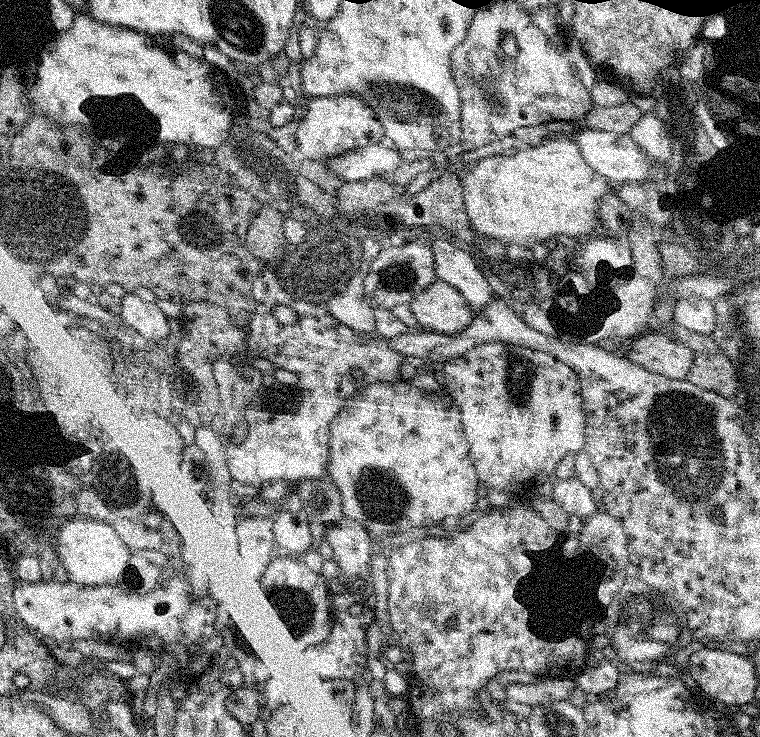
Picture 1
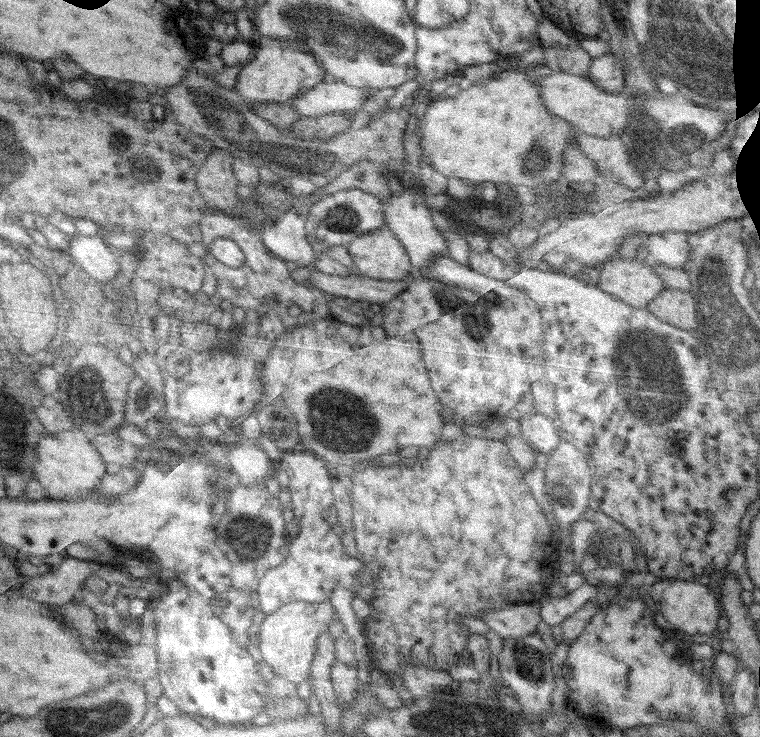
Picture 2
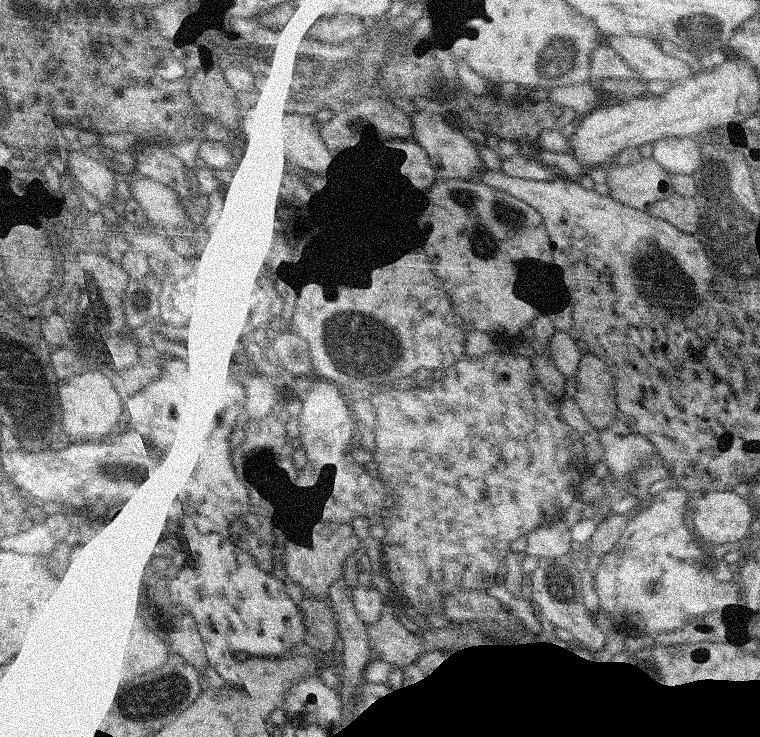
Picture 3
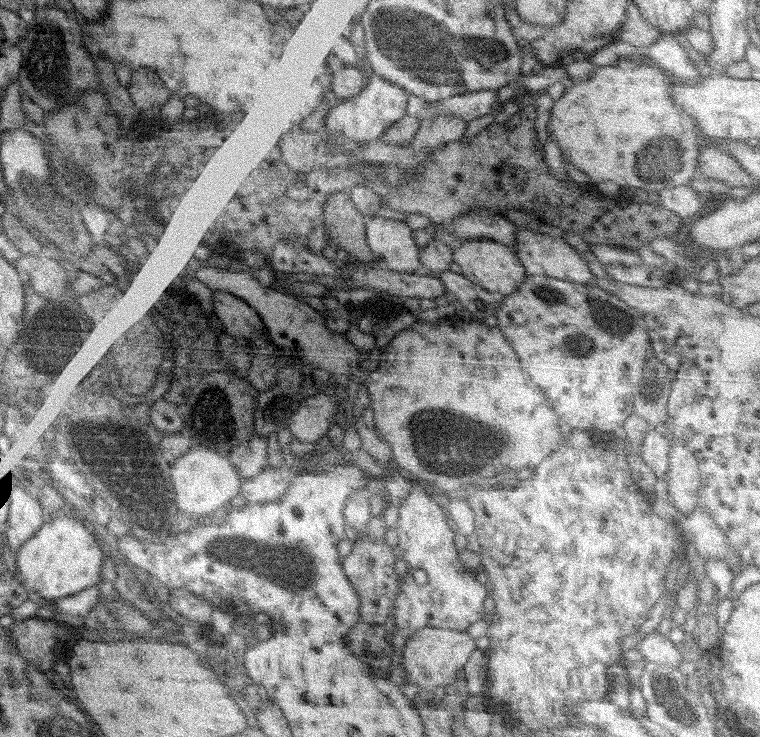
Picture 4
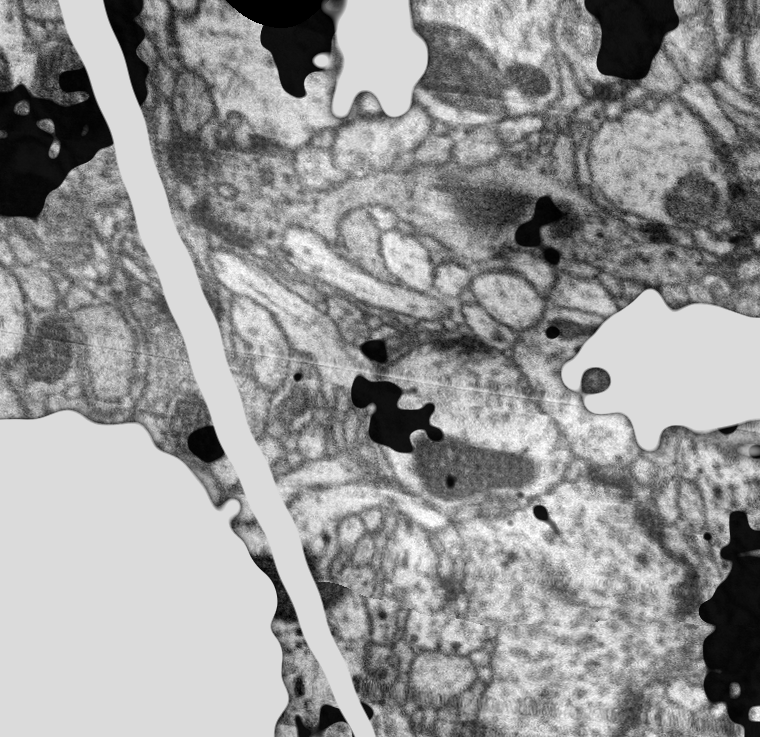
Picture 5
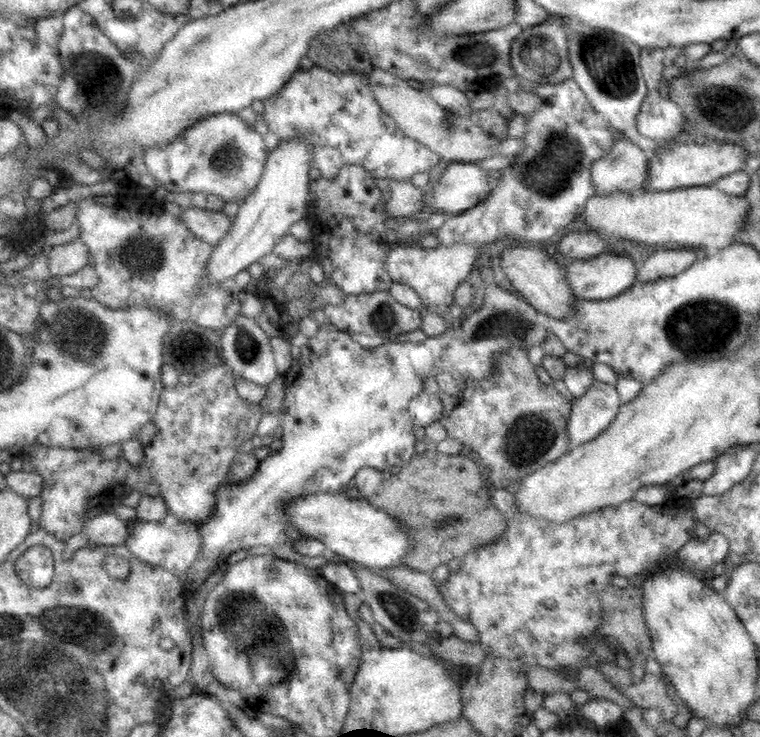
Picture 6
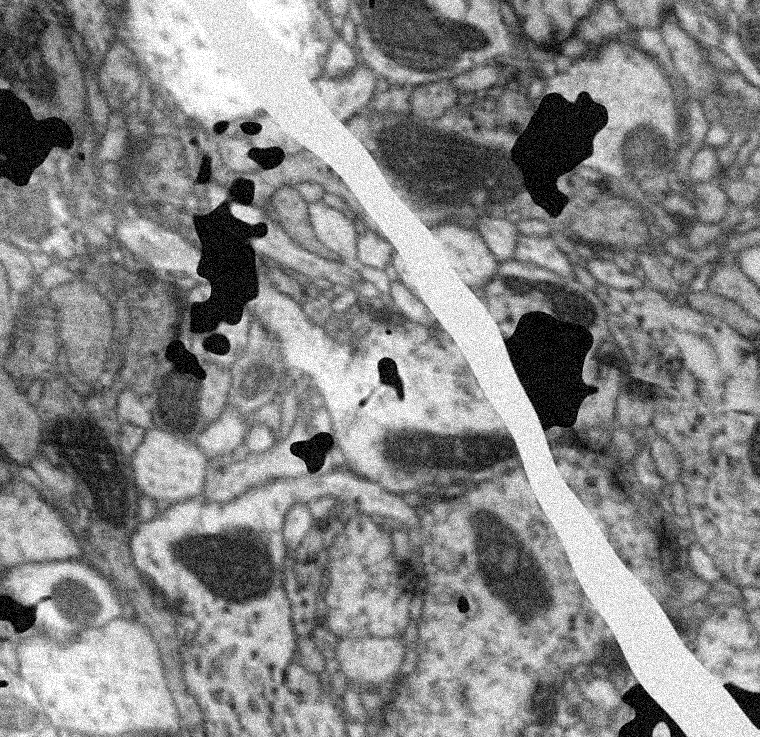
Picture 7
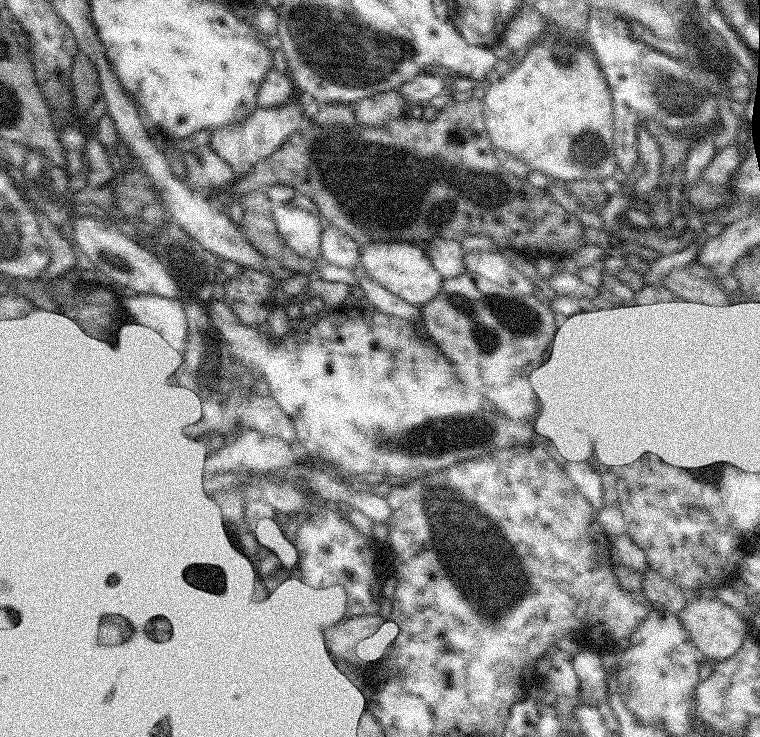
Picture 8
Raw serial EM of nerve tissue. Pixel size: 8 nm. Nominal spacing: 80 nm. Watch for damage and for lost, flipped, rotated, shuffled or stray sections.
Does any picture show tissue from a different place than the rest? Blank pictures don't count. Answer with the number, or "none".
6

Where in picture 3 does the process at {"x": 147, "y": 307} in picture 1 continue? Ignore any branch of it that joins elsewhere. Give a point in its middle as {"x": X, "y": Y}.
{"x": 98, "y": 180}

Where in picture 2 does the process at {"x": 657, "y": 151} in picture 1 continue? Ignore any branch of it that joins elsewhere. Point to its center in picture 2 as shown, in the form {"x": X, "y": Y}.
{"x": 607, "y": 72}

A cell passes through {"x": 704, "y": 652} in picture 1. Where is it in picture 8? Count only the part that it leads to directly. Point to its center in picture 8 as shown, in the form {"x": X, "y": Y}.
{"x": 716, "y": 630}

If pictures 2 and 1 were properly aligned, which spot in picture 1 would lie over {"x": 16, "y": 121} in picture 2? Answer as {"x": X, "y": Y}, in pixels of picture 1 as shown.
{"x": 71, "y": 185}

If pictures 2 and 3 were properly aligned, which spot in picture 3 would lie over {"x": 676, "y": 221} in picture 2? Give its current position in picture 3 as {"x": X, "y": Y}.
{"x": 674, "y": 126}

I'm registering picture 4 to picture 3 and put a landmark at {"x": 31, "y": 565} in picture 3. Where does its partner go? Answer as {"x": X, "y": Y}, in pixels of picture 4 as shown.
{"x": 170, "y": 657}

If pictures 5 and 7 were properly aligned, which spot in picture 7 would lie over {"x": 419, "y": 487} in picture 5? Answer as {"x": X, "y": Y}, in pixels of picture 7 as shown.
{"x": 372, "y": 473}

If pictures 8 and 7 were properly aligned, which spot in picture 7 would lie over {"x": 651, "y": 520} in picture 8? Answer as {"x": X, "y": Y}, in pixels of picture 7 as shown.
{"x": 723, "y": 525}

